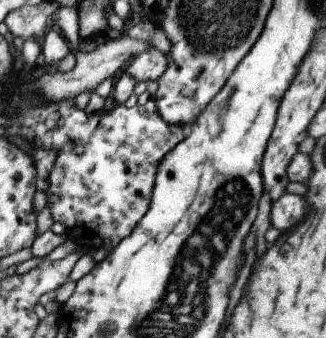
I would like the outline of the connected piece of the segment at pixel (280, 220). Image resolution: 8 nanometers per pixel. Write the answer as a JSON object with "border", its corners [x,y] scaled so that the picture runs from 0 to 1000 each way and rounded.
{"border":[[[874,568],[831,609],[831,663],[856,686],[874,686],[899,675],[911,657],[923,657],[923,645],[936,645],[942,627],[948,627],[948,609],[923,580],[899,580]]]}

